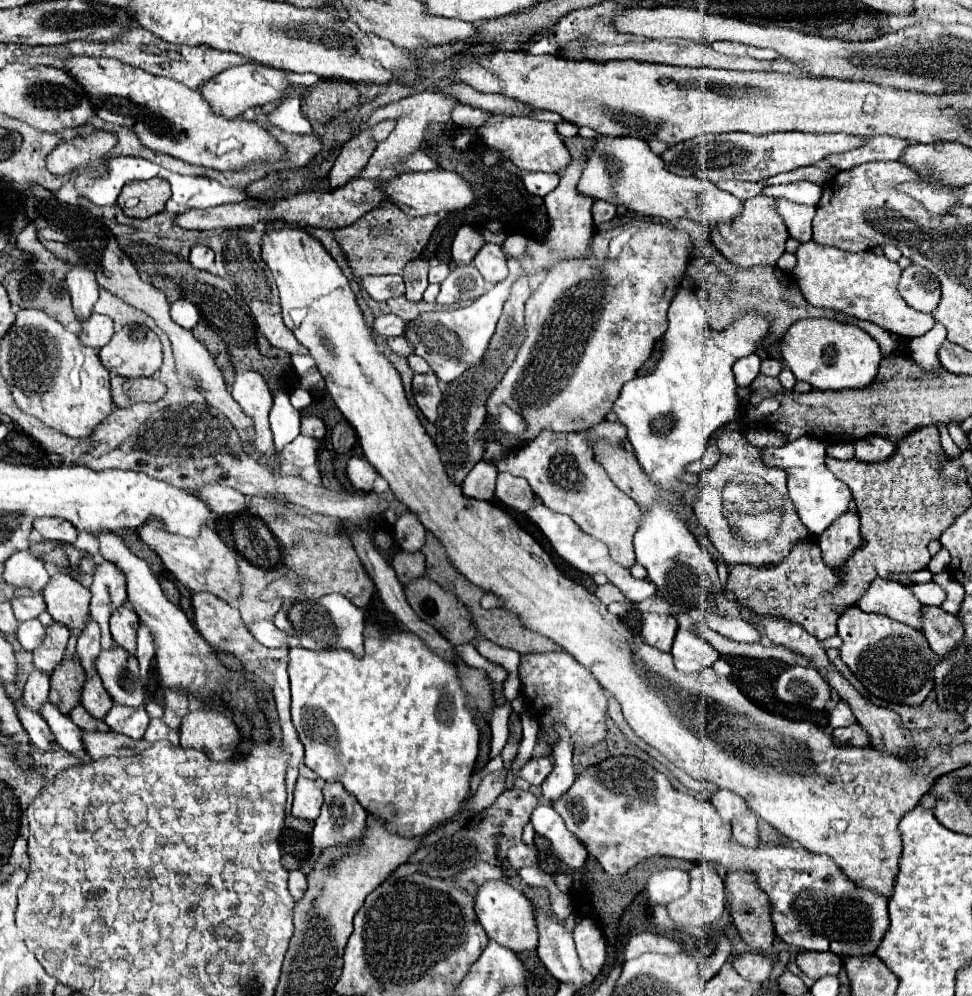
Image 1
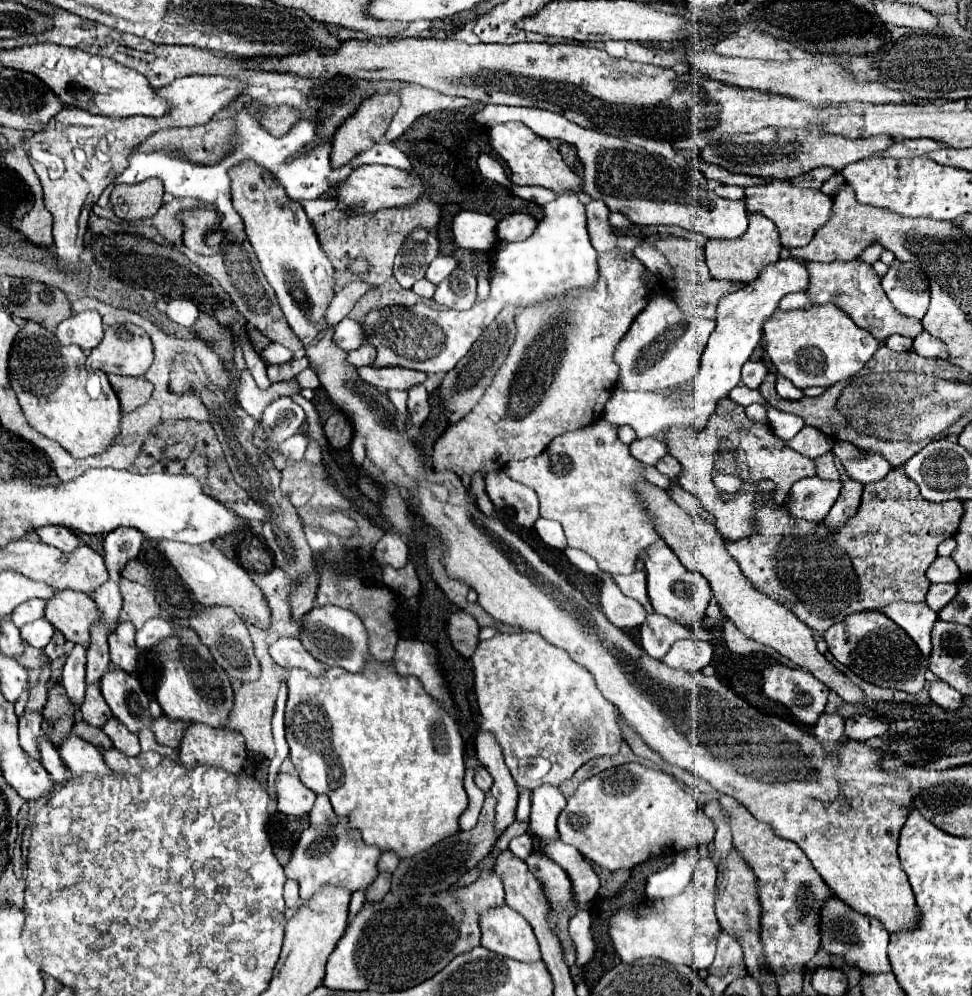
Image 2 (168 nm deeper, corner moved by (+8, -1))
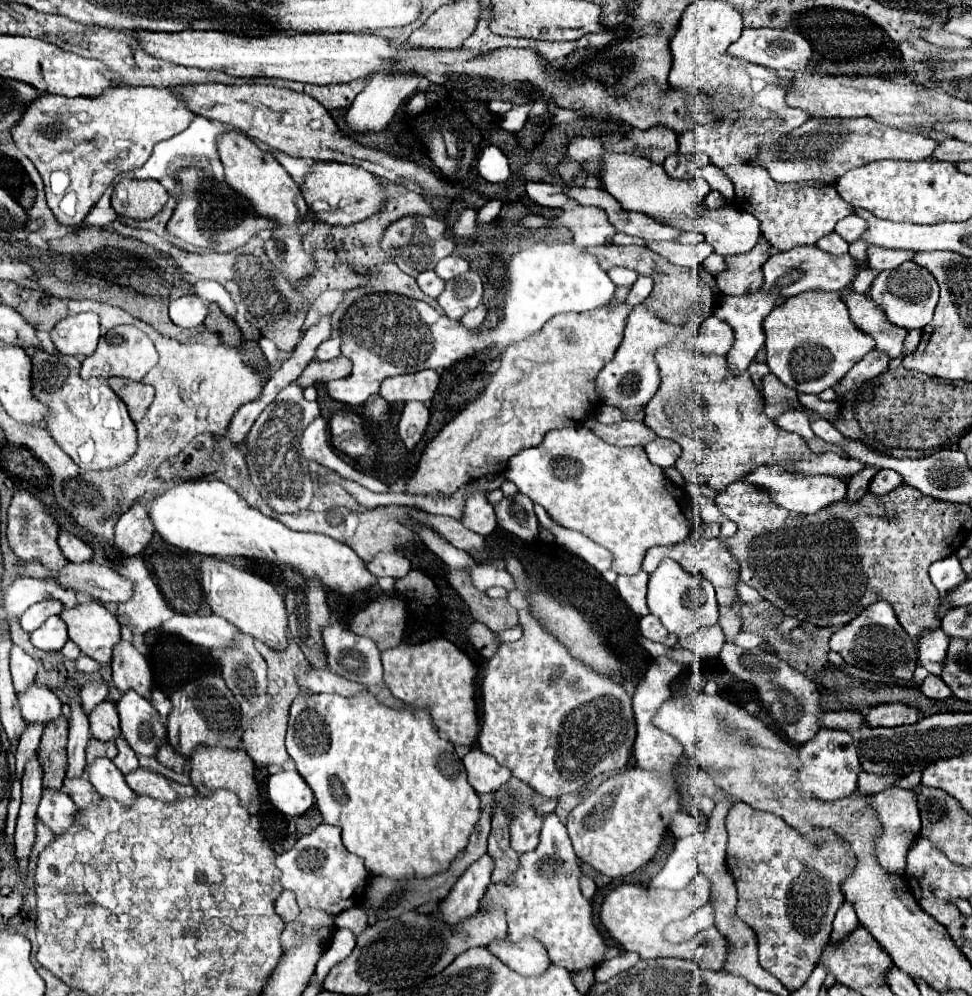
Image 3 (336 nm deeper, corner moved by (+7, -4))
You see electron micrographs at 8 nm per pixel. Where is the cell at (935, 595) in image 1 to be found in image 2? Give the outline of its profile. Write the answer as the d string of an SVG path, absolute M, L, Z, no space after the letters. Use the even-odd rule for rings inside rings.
M932 584L926 594L926 604L938 612L942 610L956 594L956 584Z

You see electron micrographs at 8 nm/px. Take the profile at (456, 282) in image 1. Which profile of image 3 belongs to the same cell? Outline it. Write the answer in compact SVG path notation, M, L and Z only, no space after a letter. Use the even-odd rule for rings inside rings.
M467 271L451 281L447 281L445 291L437 297L449 319L461 319L467 311L481 303L483 283L475 271Z

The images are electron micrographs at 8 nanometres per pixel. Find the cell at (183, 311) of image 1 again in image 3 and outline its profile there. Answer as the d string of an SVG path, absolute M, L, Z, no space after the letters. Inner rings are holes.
M183 295L169 303L169 315L175 325L181 327L197 327L207 319L207 305L195 295Z

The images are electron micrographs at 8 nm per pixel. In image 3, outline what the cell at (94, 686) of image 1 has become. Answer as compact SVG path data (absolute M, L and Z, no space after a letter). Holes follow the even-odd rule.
M103 701L101 705L97 705L89 715L89 721L91 721L91 733L95 739L115 741L117 737L121 737L117 707L113 703Z

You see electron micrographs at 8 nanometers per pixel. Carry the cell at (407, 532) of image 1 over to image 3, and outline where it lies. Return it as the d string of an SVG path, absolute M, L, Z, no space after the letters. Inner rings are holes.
M381 553L367 567L375 577L393 577L393 579L401 579L411 571L411 563L403 553Z

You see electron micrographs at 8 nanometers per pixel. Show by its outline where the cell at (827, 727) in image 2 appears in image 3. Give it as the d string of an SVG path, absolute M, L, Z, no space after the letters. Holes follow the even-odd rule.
M819 729L811 741L799 747L797 771L801 793L807 793L813 799L821 801L837 801L849 797L857 789L857 777L861 771L859 755L851 735L839 729Z

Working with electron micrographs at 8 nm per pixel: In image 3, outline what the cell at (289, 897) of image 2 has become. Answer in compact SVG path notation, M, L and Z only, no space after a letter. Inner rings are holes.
M283 891L283 893L277 897L275 911L277 911L277 915L279 915L285 923L295 921L295 919L297 919L297 915L299 915L299 905L297 905L297 901L295 901L293 893Z

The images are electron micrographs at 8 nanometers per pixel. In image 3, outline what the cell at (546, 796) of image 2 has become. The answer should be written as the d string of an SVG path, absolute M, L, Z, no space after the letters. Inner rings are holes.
M549 813L545 815L537 849L519 857L519 867L511 881L491 883L481 899L483 911L491 911L495 907L505 911L509 941L521 941L525 937L541 941L549 953L551 963L565 967L571 973L595 969L607 953L607 945L593 923L591 901L583 897L579 887L579 865L581 863L571 847L565 825L555 813Z

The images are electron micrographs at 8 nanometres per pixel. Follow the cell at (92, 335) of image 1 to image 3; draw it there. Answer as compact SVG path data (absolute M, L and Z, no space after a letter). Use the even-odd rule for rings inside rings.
M95 313L67 315L51 331L51 341L57 351L83 359L97 349L99 341L99 317Z

